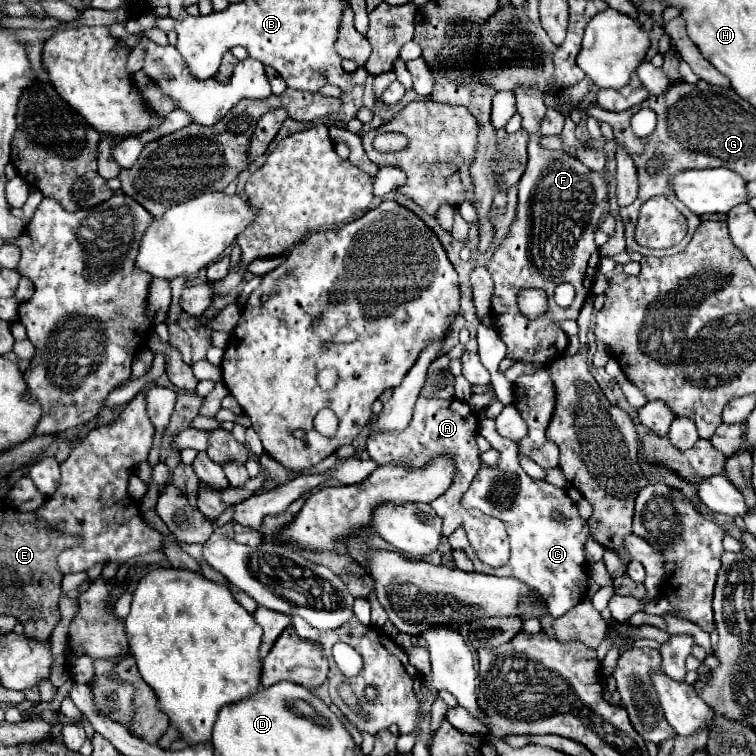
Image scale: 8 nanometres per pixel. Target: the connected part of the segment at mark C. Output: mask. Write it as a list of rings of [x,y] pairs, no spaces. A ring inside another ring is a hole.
[[[492,418],[480,424],[480,434],[492,444],[492,448],[500,452],[500,464],[496,468],[482,468],[476,474],[468,492],[462,496],[462,506],[478,508],[488,516],[500,518],[506,524],[510,536],[512,556],[510,562],[502,568],[482,564],[468,542],[464,528],[458,528],[452,536],[448,536],[448,542],[454,550],[464,550],[468,554],[468,558],[474,562],[476,572],[510,576],[530,586],[534,592],[540,592],[540,596],[544,596],[544,600],[548,602],[548,612],[554,618],[560,618],[586,596],[588,562],[584,558],[584,542],[588,536],[588,524],[578,516],[576,504],[568,498],[566,490],[556,488],[546,480],[534,480],[520,468],[518,444],[500,436]],[[558,508],[566,516],[564,522],[556,522],[552,518],[552,512]]]

